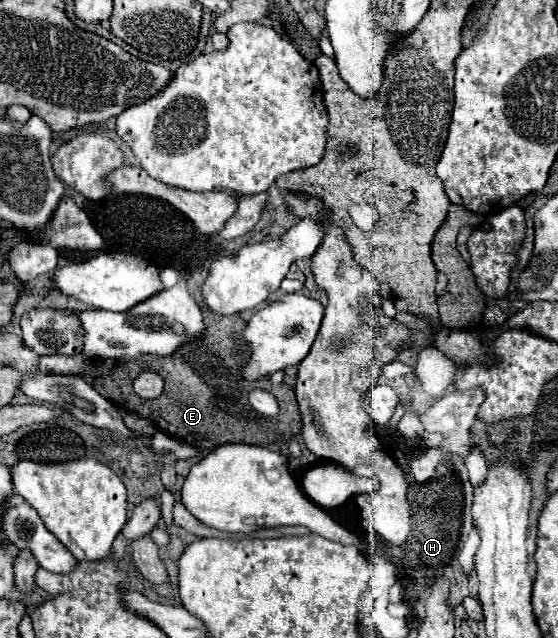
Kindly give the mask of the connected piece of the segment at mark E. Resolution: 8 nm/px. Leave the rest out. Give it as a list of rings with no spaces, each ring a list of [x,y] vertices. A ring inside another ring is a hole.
[[[203,310],[205,318],[205,332],[191,340],[191,344],[183,344],[173,356],[159,358],[159,356],[139,356],[131,360],[131,366],[117,366],[117,360],[101,360],[95,358],[91,372],[83,372],[83,380],[89,382],[103,398],[107,398],[117,408],[121,406],[127,412],[141,414],[143,418],[151,420],[157,430],[165,432],[167,436],[185,442],[189,446],[197,446],[209,450],[219,444],[227,442],[243,442],[243,444],[257,444],[265,446],[269,442],[287,440],[295,436],[301,428],[299,408],[295,406],[295,394],[287,384],[273,386],[269,378],[261,378],[257,382],[245,382],[239,376],[239,362],[233,358],[231,336],[245,328],[245,322],[239,314],[235,316],[219,316],[213,312]],[[151,368],[161,374],[165,382],[163,396],[155,400],[133,398],[133,378],[139,370]],[[253,388],[261,388],[271,392],[279,400],[279,414],[277,418],[267,418],[253,410],[247,396]],[[297,416],[297,424],[295,424]]]

